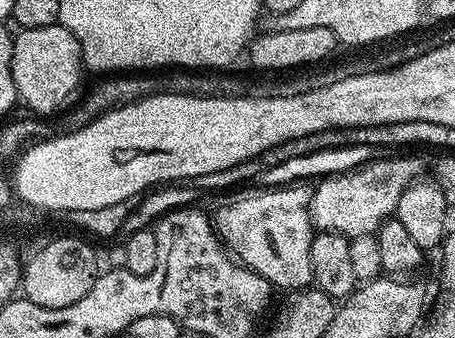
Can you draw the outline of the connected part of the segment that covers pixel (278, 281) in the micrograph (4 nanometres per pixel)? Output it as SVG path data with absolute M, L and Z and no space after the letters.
M288 185L261 189L258 192L258 195L245 195L234 203L225 203L218 209L217 215L215 214L217 236L241 266L259 273L259 277L266 279L274 288L286 287L285 291L289 293L308 288L313 283L311 241L315 234L315 228L309 216L312 190L305 185Z

